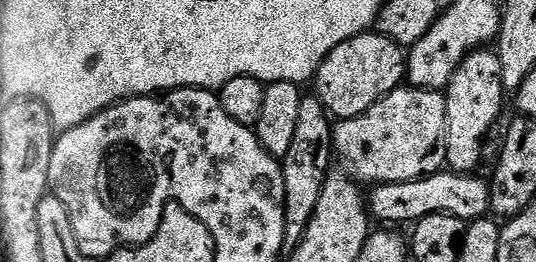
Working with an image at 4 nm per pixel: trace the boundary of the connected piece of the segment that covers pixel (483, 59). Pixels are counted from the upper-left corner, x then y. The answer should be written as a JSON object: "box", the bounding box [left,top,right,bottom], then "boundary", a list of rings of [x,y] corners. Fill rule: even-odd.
{"box":[444,47,504,173],"boundary":[[[483,47],[468,54],[458,66],[456,75],[452,75],[444,92],[448,115],[446,165],[452,173],[474,173],[482,161],[482,144],[485,143],[490,128],[497,123],[498,116],[502,113],[504,90],[497,52]]]}

